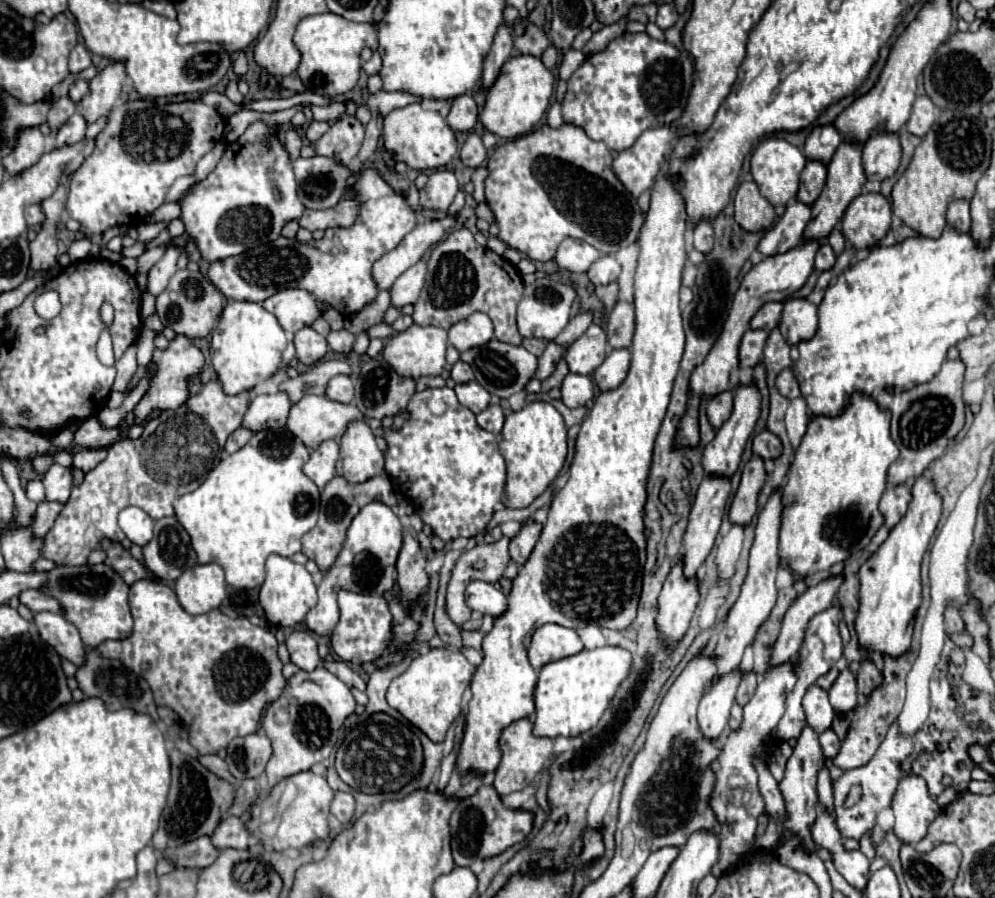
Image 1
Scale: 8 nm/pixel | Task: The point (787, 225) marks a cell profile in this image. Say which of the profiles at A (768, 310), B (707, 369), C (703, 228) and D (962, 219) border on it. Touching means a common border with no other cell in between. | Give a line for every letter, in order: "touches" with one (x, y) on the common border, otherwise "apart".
A: apart
B: touches (782, 252)
C: apart
D: apart

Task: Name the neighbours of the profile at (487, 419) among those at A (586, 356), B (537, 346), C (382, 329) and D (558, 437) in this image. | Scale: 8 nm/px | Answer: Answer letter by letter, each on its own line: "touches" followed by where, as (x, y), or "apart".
A: apart
B: apart
C: apart
D: touches (503, 424)

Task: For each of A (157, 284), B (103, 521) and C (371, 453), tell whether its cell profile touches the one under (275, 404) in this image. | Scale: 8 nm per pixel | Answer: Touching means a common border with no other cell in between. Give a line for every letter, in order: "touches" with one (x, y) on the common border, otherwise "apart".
A: apart
B: touches (247, 408)
C: apart

